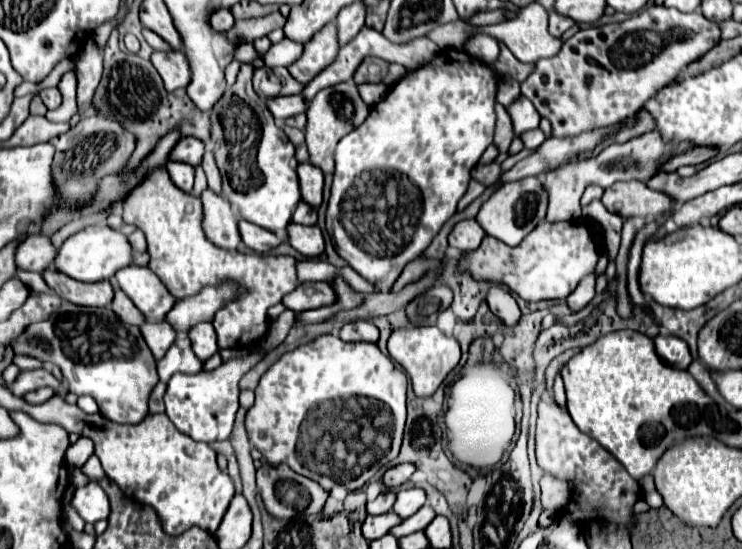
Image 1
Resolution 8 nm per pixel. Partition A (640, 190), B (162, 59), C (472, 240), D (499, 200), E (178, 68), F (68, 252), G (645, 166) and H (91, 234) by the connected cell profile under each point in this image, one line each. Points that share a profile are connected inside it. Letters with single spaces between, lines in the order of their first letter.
A
B E
C
D
F H
G

